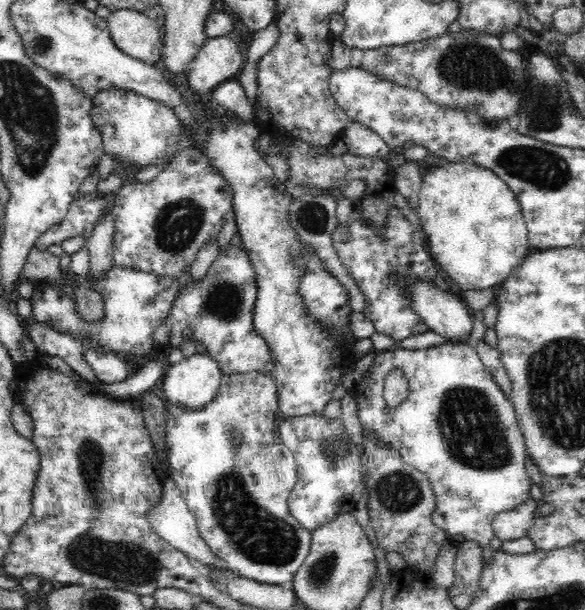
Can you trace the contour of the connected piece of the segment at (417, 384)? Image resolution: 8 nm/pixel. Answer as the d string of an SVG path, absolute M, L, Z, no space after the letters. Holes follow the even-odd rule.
M444 342L439 346L418 350L398 347L379 352L374 357L374 364L364 380L352 390L363 429L399 452L409 466L428 476L432 489L435 490L435 524L446 531L448 537L462 535L463 541L479 542L483 546L484 565L494 551L488 542L494 537L492 525L495 518L531 501L532 482L527 465L529 454L511 398L494 382L471 342ZM393 370L400 370L408 379L409 392L403 402L397 406L388 406L384 400L383 387Z

